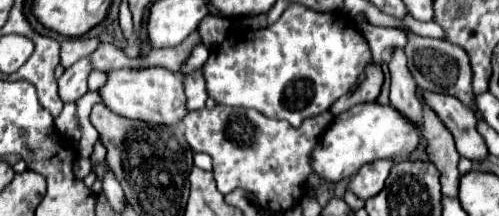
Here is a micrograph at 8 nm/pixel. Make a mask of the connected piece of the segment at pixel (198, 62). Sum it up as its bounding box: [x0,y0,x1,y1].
[182,43,208,75]

